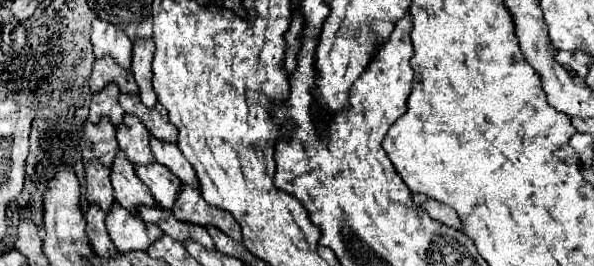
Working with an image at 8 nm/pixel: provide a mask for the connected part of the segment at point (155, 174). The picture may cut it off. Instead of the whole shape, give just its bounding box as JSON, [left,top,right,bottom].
[133,161,179,209]

